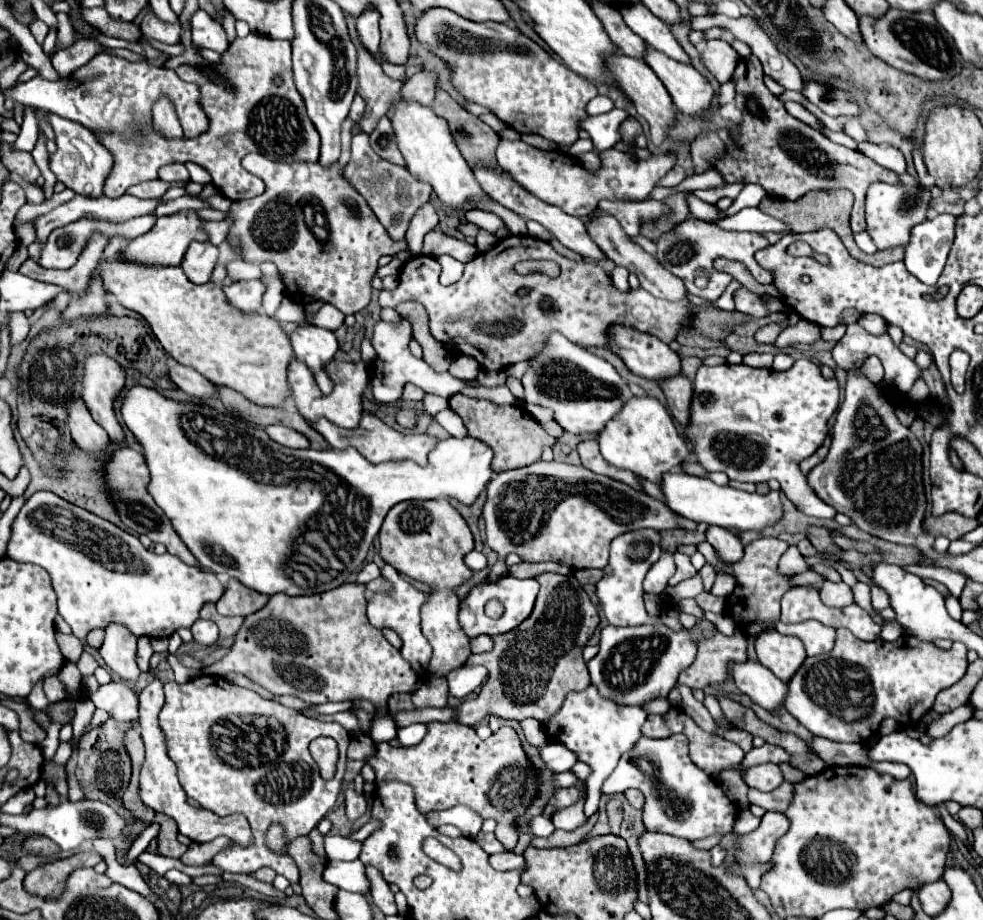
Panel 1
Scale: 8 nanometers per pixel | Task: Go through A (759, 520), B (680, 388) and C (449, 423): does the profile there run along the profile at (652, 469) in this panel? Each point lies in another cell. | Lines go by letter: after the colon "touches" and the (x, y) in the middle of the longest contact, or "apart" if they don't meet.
A: touches (668, 472)
B: touches (672, 417)
C: apart

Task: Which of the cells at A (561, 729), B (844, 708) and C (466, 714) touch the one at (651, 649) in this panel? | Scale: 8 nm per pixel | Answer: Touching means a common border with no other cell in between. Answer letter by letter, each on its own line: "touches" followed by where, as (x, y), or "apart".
A: touches (614, 700)
B: apart
C: touches (588, 673)

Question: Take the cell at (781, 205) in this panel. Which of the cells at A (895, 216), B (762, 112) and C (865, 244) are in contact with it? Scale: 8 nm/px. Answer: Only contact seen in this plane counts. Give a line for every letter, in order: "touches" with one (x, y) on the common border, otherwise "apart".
A: touches (890, 247)
B: touches (822, 189)
C: touches (860, 248)

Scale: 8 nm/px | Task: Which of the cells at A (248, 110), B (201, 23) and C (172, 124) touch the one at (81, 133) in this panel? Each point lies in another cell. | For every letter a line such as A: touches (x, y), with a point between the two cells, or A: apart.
A: touches (112, 160)
B: apart
C: apart

